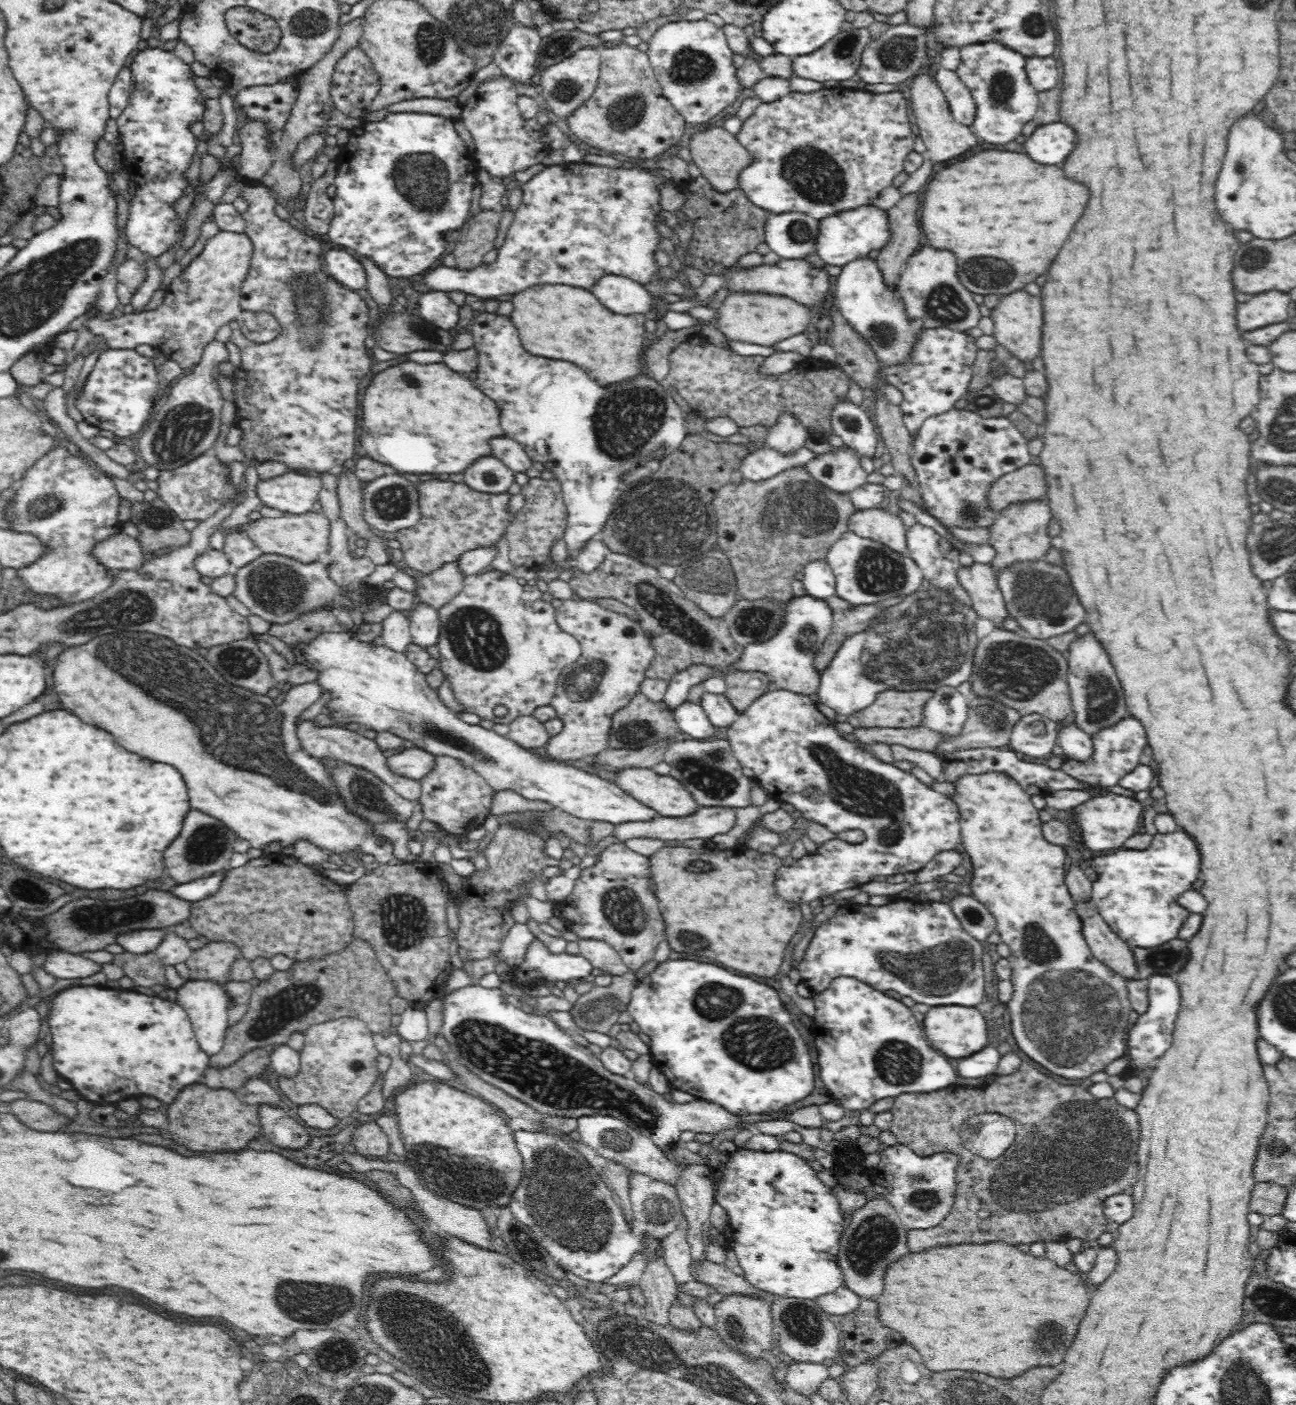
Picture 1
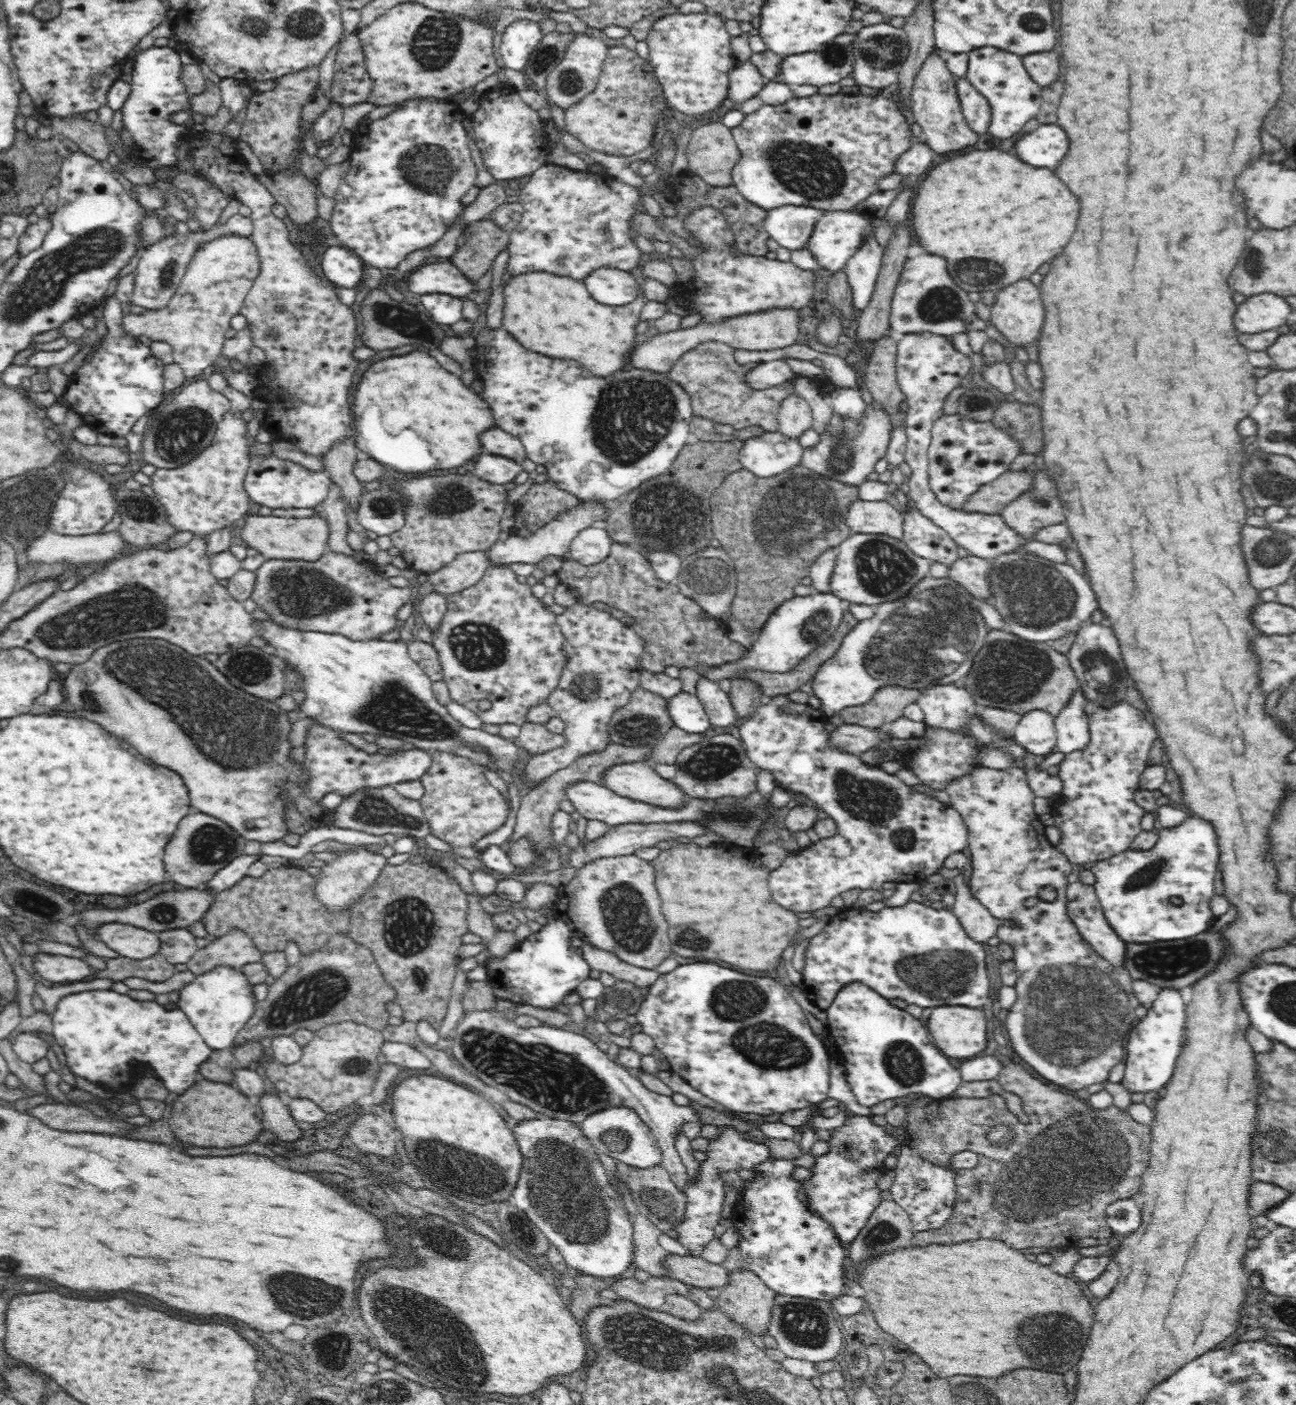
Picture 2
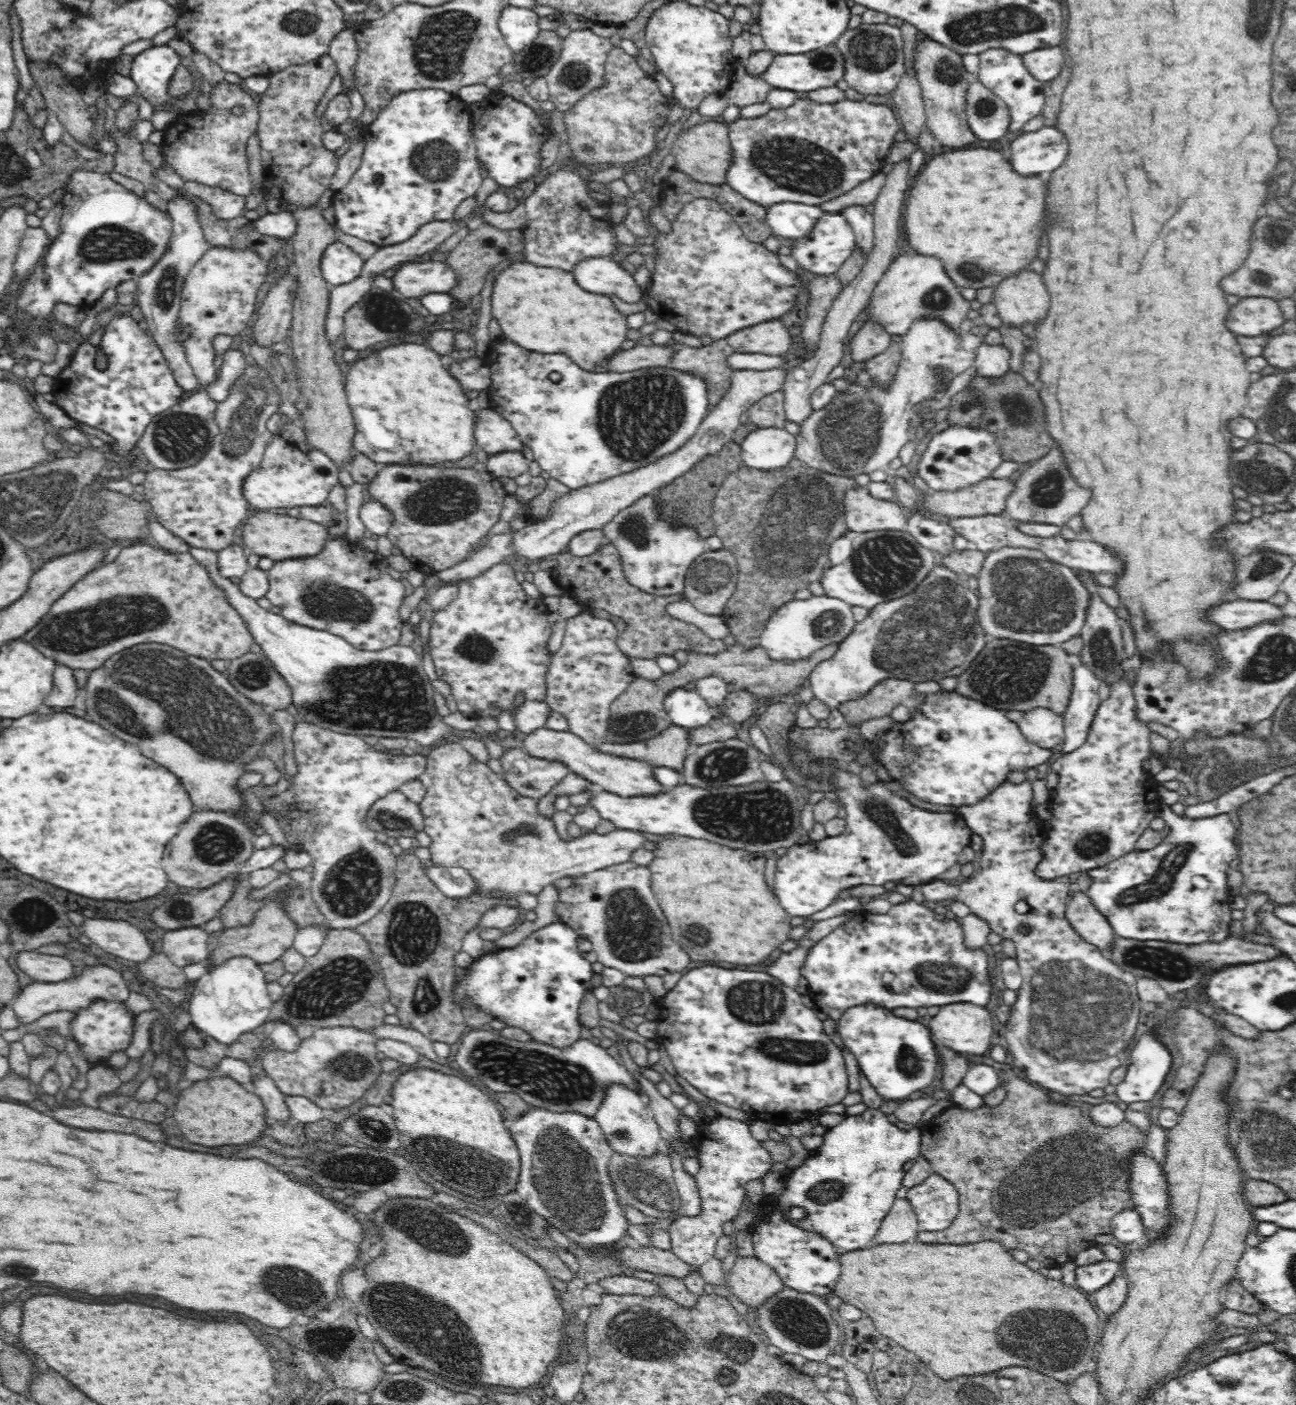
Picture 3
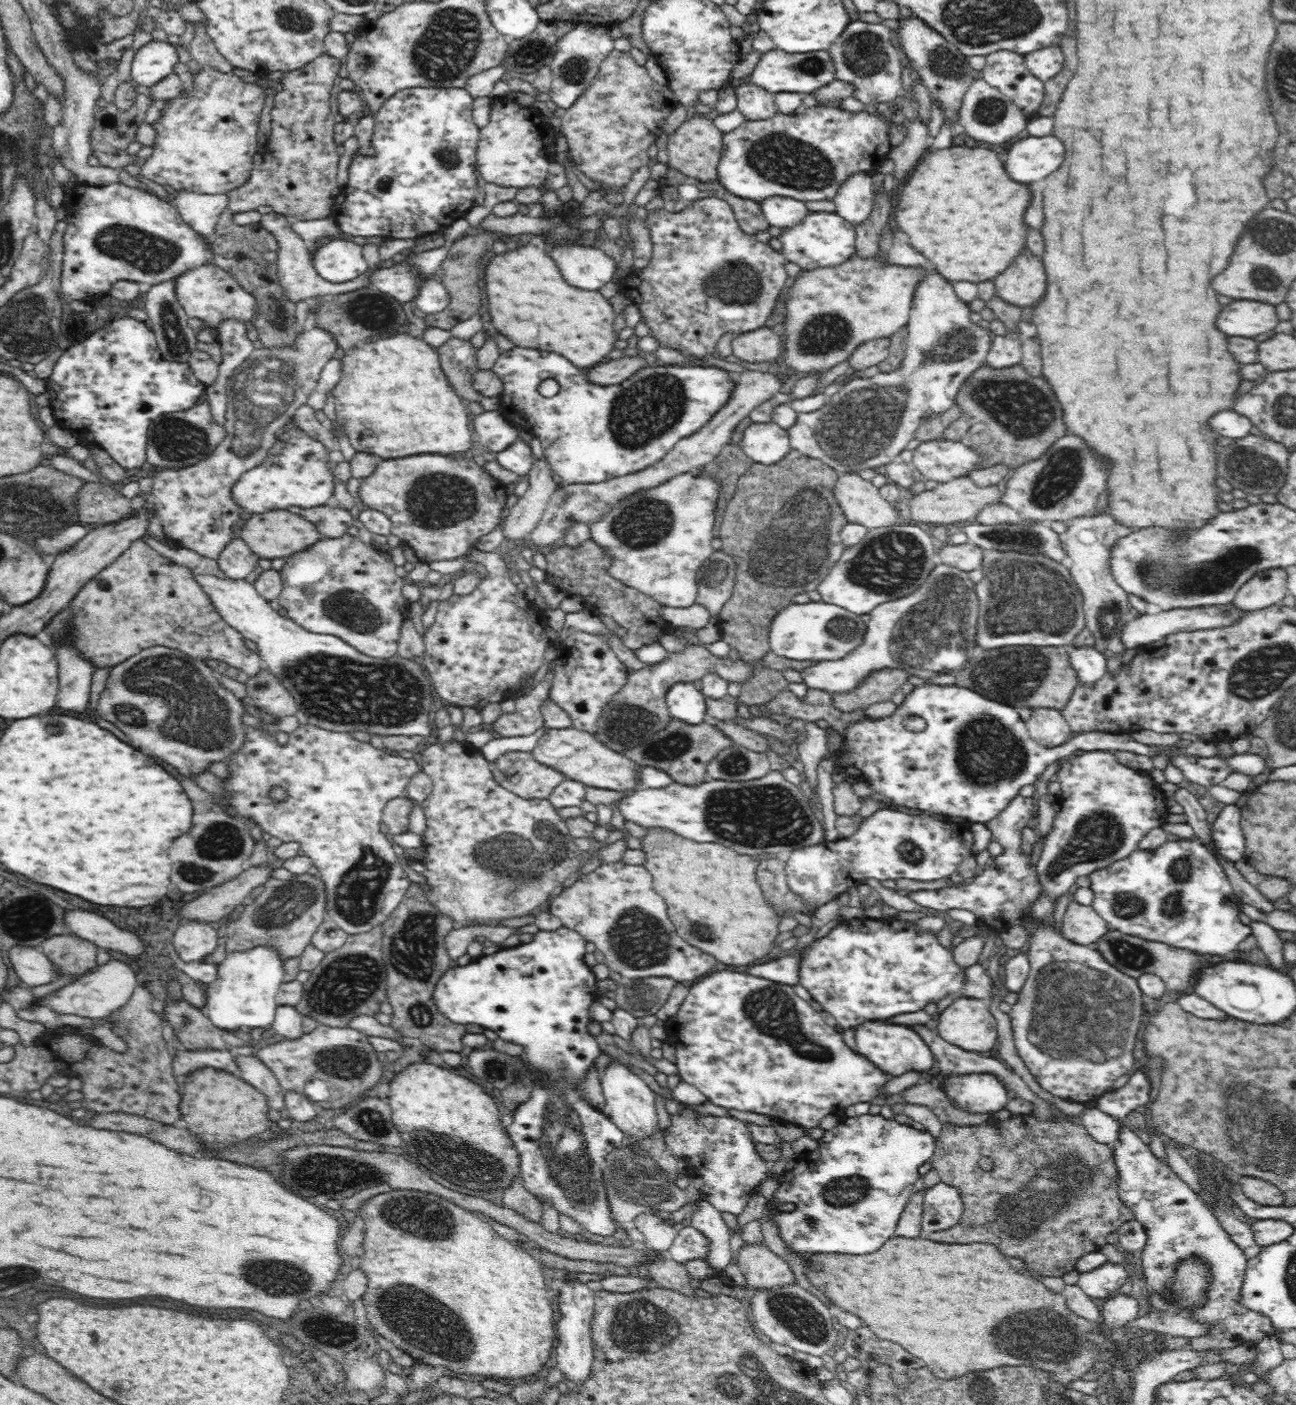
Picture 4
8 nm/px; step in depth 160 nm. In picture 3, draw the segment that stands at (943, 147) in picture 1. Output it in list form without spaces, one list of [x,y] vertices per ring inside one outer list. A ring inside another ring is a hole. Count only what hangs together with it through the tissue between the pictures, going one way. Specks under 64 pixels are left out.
[[[929,37],[920,39],[915,50],[913,68],[922,89],[927,119],[924,129],[928,129],[934,141],[942,146],[960,148],[972,144],[977,139],[967,123],[966,96],[973,77],[963,68],[962,55]]]

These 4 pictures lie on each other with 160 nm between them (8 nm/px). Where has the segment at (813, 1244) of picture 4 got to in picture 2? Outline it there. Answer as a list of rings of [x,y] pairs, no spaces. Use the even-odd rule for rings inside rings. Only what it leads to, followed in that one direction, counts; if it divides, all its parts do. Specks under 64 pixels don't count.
[[[853,1115],[840,1128],[832,1130],[828,1152],[815,1158],[811,1176],[805,1180],[808,1206],[829,1222],[845,1248],[852,1244],[883,1200],[878,1178],[887,1171],[884,1165],[886,1156],[892,1156],[898,1148],[906,1146],[906,1143],[901,1145],[894,1134],[888,1134],[883,1126],[875,1124],[870,1117]]]

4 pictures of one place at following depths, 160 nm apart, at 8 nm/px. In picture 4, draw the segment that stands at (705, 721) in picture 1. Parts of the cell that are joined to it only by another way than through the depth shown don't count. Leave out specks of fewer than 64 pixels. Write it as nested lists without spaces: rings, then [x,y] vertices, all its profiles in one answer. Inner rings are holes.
[[[677,682],[665,694],[665,702],[673,719],[686,722],[688,725],[697,725],[704,721],[707,714],[706,697],[698,689],[697,683]]]

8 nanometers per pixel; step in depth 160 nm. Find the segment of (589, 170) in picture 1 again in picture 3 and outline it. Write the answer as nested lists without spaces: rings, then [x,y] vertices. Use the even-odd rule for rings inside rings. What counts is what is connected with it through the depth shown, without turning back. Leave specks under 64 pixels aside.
[[[556,172],[538,186],[538,190],[526,198],[526,230],[522,234],[524,258],[530,264],[562,268],[572,272],[580,262],[592,257],[611,257],[618,250],[614,228],[602,224],[610,220],[608,208],[592,200],[588,186],[572,172]],[[434,260],[406,263],[394,272],[391,281],[396,293],[409,301],[430,293],[448,293],[457,284],[454,270]]]

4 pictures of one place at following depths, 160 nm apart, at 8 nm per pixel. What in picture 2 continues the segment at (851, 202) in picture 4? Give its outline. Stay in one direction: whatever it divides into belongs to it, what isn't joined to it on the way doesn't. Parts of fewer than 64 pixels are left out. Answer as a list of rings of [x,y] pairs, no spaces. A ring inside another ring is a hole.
[[[874,235],[860,246],[846,262],[842,272],[846,273],[846,282],[850,294],[854,294],[854,306],[864,310],[869,305],[879,275],[884,247],[876,241]]]

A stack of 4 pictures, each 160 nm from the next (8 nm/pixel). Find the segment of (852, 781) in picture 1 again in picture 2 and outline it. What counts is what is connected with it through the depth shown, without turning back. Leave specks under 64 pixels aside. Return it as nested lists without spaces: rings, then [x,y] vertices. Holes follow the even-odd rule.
[[[778,694],[778,696],[772,696],[770,704],[766,704],[766,706],[758,706],[758,708],[756,708],[752,713],[752,718],[746,720],[742,725],[740,725],[740,728],[738,728],[740,738],[742,738],[742,742],[744,742],[743,750],[746,752],[746,758],[747,760],[750,760],[751,764],[760,766],[762,770],[770,771],[770,773],[774,775],[774,779],[776,779],[776,784],[778,784],[779,788],[788,789],[790,792],[800,792],[800,794],[804,794],[812,804],[816,804],[816,808],[824,810],[824,812],[826,812],[826,814],[828,814],[831,820],[834,820],[836,824],[834,836],[819,839],[810,846],[799,850],[799,853],[796,855],[787,856],[784,859],[784,862],[782,862],[782,866],[778,866],[776,870],[770,872],[770,880],[768,880],[768,884],[770,884],[770,890],[772,890],[772,898],[774,898],[780,906],[784,906],[786,910],[794,910],[796,913],[812,913],[814,910],[826,908],[826,906],[830,906],[832,898],[836,898],[836,896],[839,896],[842,892],[852,890],[852,888],[878,890],[884,882],[916,883],[917,881],[925,880],[927,876],[936,874],[936,872],[942,868],[944,860],[946,860],[950,854],[964,850],[967,844],[967,828],[965,822],[962,820],[961,814],[957,810],[950,808],[948,804],[947,806],[940,804],[938,800],[926,796],[925,793],[918,794],[918,792],[914,792],[910,786],[906,786],[904,782],[900,782],[896,776],[892,776],[890,773],[882,772],[882,770],[870,770],[872,765],[866,766],[866,764],[862,764],[862,762],[858,760],[858,756],[850,754],[849,751],[841,750],[840,747],[833,746],[832,740],[830,740],[830,744],[828,744],[828,732],[826,732],[826,728],[824,728],[826,722],[828,722],[828,718],[821,709],[813,709],[808,704],[790,704],[786,696],[780,696]]]

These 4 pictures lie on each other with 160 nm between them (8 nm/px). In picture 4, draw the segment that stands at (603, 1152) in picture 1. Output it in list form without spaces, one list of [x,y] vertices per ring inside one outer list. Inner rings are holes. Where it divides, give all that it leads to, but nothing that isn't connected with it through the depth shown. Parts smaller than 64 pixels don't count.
[[[614,1060],[601,1074],[601,1085],[605,1098],[602,1112],[612,1119],[612,1124],[616,1125],[625,1137],[644,1140],[655,1134],[658,1130],[658,1116],[654,1107],[654,1091],[638,1074],[634,1074],[631,1066],[622,1060]]]

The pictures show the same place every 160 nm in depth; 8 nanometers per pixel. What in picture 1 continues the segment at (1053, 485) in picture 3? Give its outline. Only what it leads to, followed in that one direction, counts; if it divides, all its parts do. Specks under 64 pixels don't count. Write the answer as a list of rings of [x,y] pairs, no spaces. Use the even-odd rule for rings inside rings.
[[[1040,499],[1015,502],[999,511],[998,518],[994,519],[994,524],[991,526],[989,539],[989,545],[997,553],[994,561],[990,562],[994,571],[1010,568],[1012,564],[1022,565],[1044,560],[1048,550],[1055,545],[1054,540],[1048,537],[1048,526],[1052,519],[1051,505]]]

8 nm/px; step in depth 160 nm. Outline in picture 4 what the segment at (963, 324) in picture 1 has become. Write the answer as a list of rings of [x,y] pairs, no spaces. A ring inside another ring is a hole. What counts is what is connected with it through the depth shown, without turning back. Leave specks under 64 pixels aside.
[[[856,252],[838,266],[826,269],[803,269],[799,272],[800,276],[794,280],[794,284],[789,283],[788,294],[784,298],[782,313],[786,337],[783,341],[784,354],[780,358],[797,375],[803,372],[806,374],[825,373],[836,364],[849,360],[852,350],[856,350],[856,346],[862,342],[891,337],[902,327],[907,327],[913,294],[928,273],[912,266],[895,263],[882,265],[876,257],[862,259]]]

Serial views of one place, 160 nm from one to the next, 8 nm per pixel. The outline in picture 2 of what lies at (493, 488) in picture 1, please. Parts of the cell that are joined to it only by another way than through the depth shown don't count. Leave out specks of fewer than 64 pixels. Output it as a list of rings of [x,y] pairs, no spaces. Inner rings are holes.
[[[484,454],[476,460],[474,474],[478,479],[488,481],[492,485],[504,485],[512,482],[522,470],[520,464],[505,456]]]

